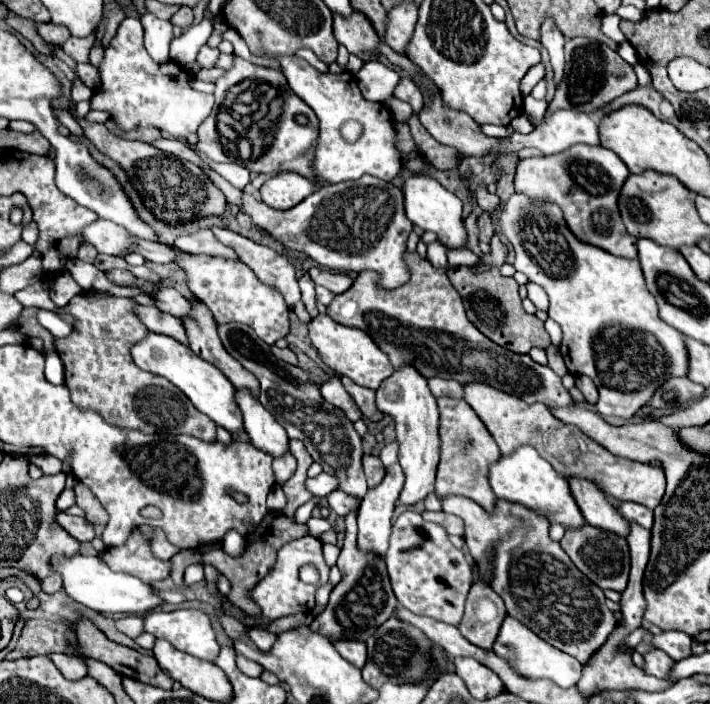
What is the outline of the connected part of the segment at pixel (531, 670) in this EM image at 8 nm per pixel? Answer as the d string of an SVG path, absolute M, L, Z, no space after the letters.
M506 616L506 620L502 622L492 650L498 656L510 660L510 666L514 666L516 672L522 672L522 676L550 678L552 682L556 682L562 688L574 686L582 674L582 664L578 660L574 660L572 656L566 656L564 652L558 652L554 646L550 646L542 638L534 636L534 632L530 632L530 628L526 628L524 624L520 624L512 616Z

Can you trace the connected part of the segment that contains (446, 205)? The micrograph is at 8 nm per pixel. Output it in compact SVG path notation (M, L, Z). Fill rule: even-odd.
M412 174L404 180L402 186L404 192L404 206L406 206L406 216L408 220L426 230L426 232L436 232L438 240L446 244L446 248L462 248L466 242L466 230L462 222L462 202L458 196L448 192L436 178L428 174Z

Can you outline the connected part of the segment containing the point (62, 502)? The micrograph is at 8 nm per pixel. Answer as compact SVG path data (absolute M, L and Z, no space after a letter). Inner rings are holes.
M66 488L66 490L60 494L58 502L56 502L56 506L58 506L60 512L62 512L62 510L68 510L68 508L74 506L74 504L76 504L76 496L74 496L74 490L72 490L72 488Z

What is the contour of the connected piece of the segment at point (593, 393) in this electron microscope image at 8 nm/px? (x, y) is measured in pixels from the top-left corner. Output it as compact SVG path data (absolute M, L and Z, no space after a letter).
M576 376L576 386L582 390L584 398L586 398L590 404L596 404L596 402L598 402L598 390L596 390L594 382L592 382L588 376Z

